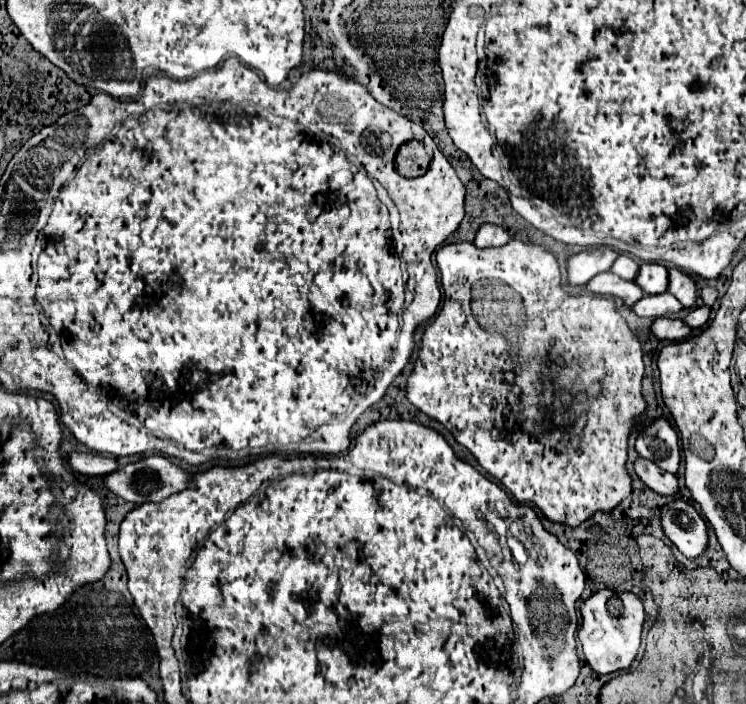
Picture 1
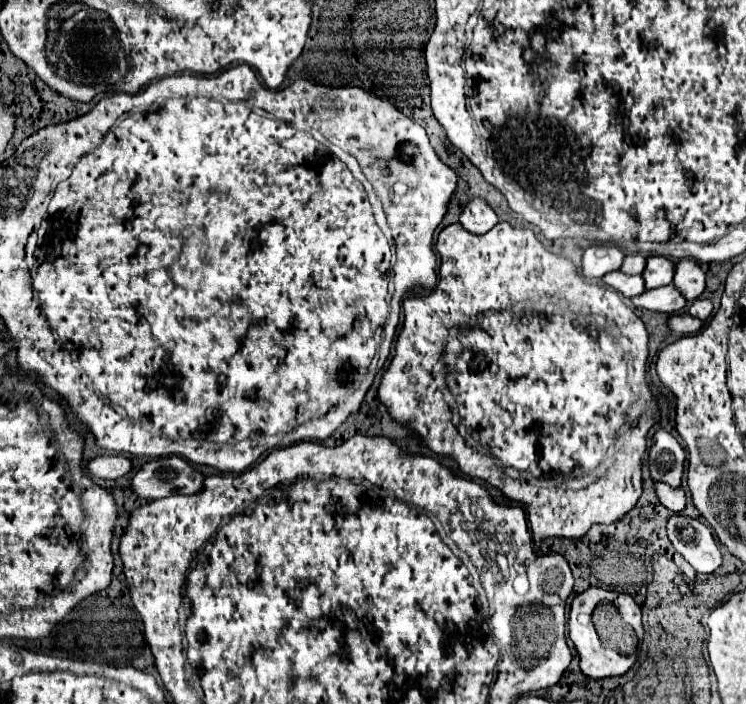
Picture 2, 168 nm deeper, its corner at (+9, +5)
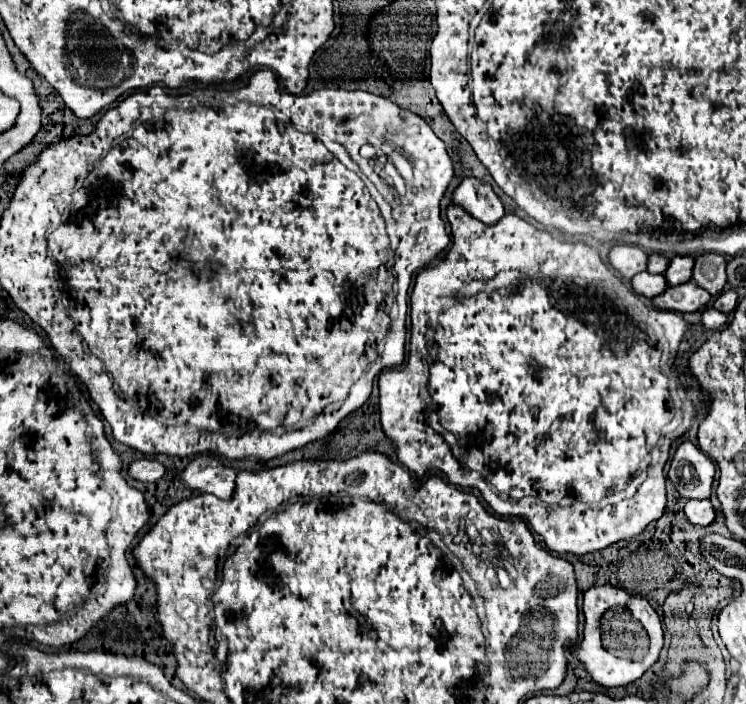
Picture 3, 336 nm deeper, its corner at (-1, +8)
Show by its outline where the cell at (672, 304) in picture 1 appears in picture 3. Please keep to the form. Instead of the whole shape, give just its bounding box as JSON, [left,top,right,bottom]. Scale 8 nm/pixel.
[652,280,712,312]

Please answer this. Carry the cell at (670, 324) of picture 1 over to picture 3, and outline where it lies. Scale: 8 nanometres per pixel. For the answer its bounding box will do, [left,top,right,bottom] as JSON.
[702,308,728,330]

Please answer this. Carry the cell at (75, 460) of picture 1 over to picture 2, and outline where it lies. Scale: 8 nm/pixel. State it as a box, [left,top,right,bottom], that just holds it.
[86,455,130,479]

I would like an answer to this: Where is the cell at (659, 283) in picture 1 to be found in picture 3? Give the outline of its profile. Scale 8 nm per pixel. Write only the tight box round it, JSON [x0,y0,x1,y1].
[666,256,694,286]

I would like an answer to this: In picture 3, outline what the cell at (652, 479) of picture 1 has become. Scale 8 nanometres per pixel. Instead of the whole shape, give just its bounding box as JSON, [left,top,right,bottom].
[686,500,716,526]

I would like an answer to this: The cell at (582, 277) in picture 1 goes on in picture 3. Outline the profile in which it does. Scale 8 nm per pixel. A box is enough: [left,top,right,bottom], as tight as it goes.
[610,244,648,280]

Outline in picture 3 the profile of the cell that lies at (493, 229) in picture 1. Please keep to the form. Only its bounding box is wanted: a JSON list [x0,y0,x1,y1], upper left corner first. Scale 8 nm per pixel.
[452,176,504,224]

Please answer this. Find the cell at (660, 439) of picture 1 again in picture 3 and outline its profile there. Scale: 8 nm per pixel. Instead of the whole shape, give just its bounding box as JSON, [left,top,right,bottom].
[668,442,716,500]

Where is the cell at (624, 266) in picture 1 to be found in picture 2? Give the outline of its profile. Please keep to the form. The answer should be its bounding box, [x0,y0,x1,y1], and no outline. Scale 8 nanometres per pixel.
[620,255,644,275]

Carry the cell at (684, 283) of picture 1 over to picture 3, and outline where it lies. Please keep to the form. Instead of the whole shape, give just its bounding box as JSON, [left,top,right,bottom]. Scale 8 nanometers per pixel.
[692,254,726,296]

